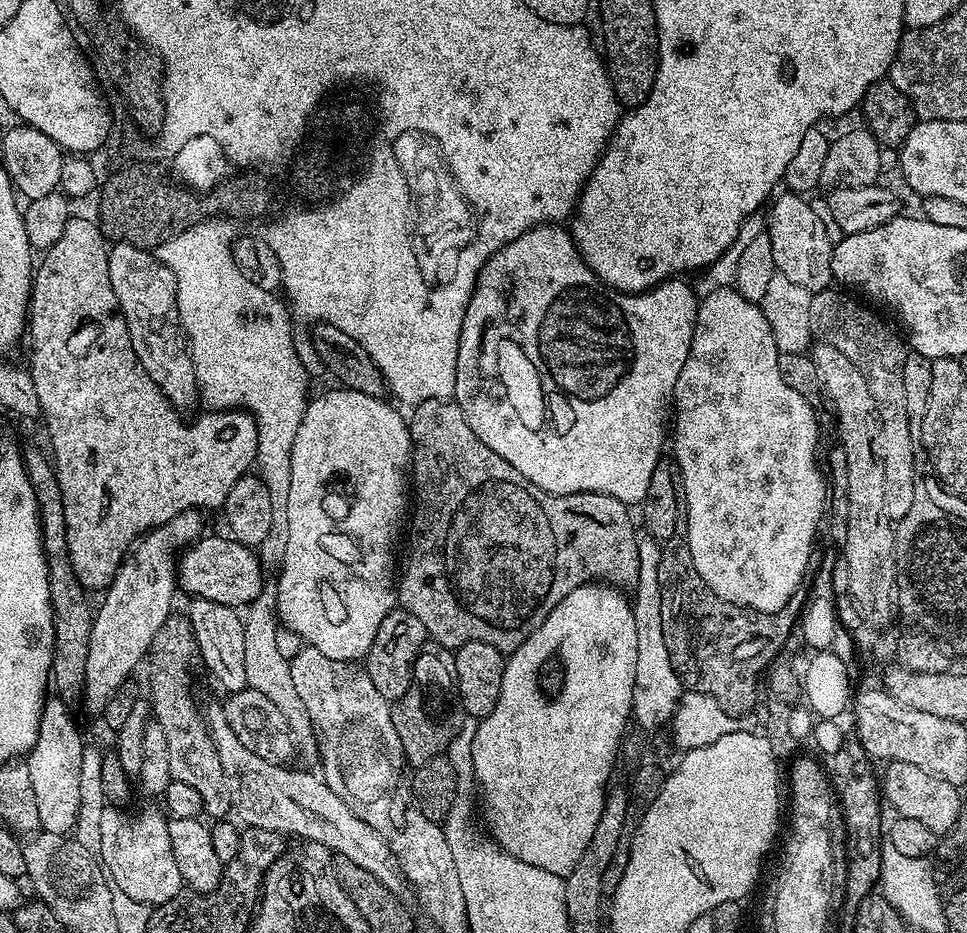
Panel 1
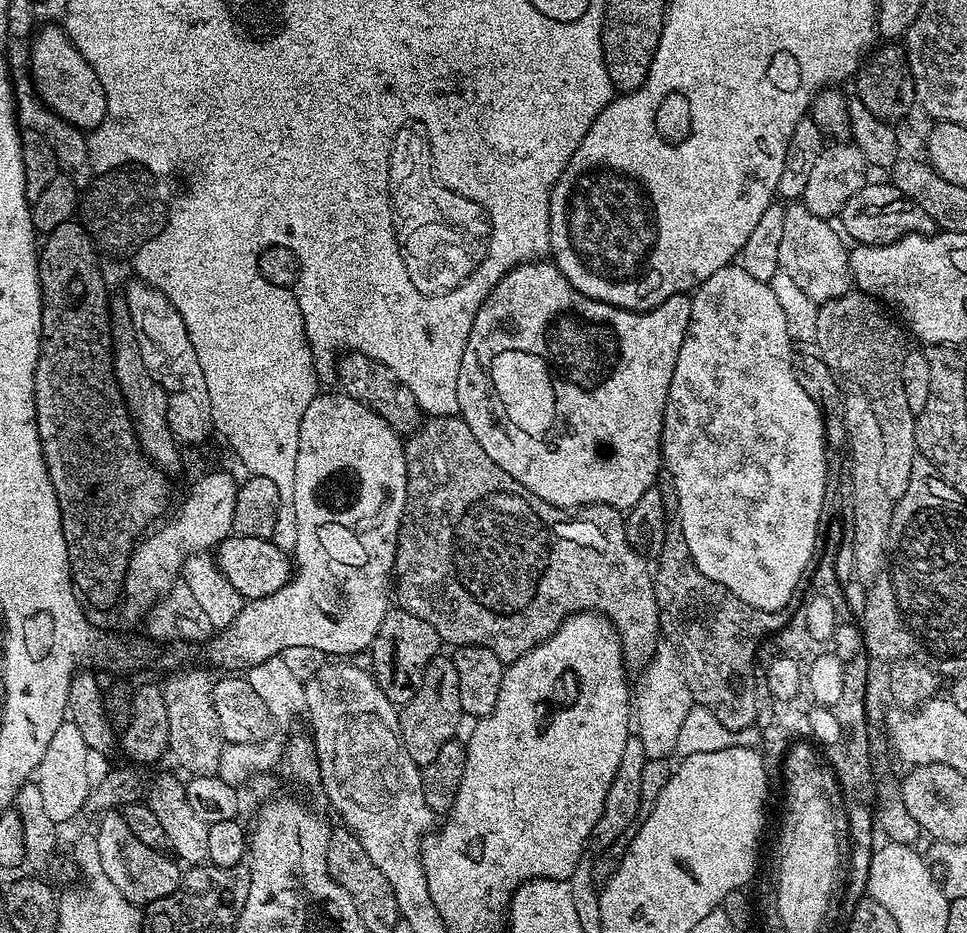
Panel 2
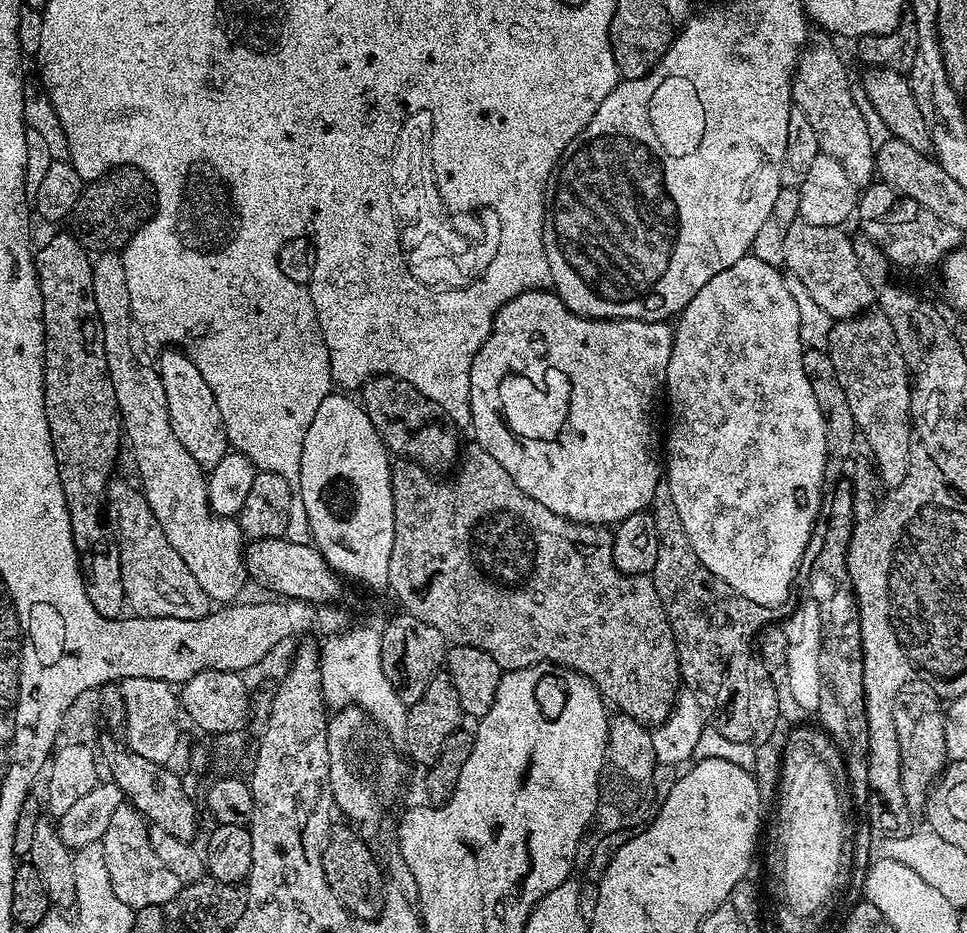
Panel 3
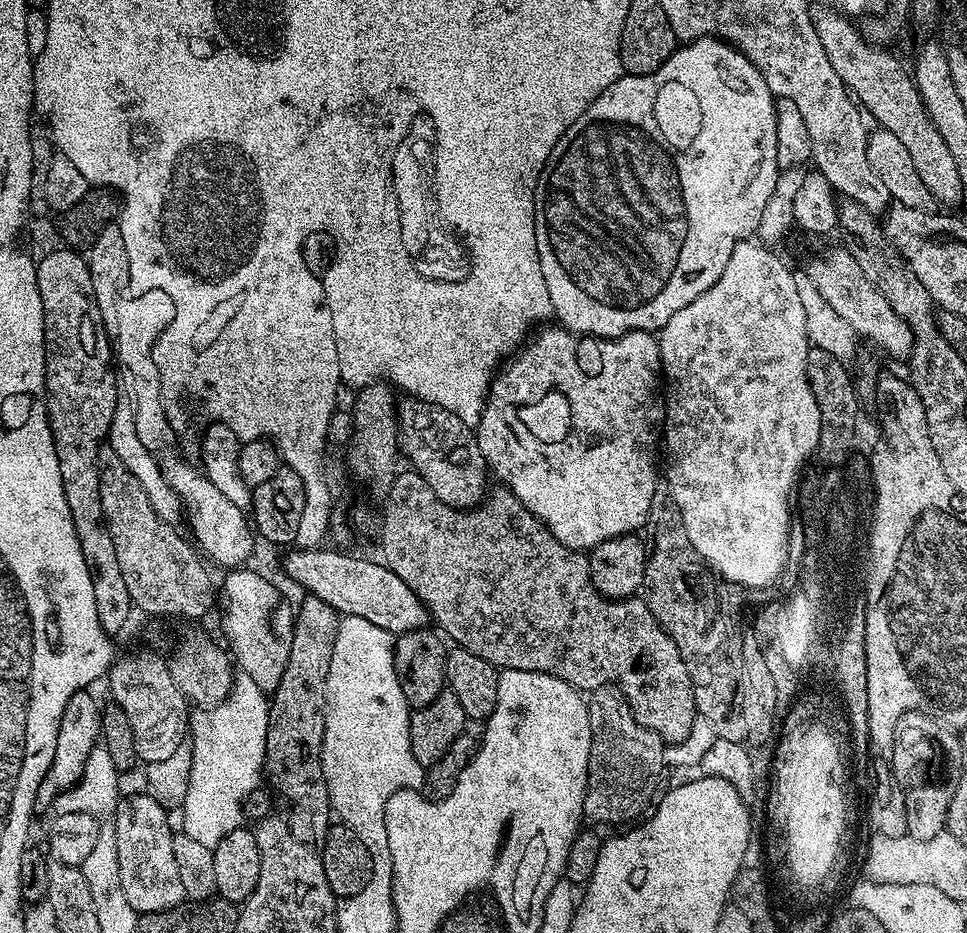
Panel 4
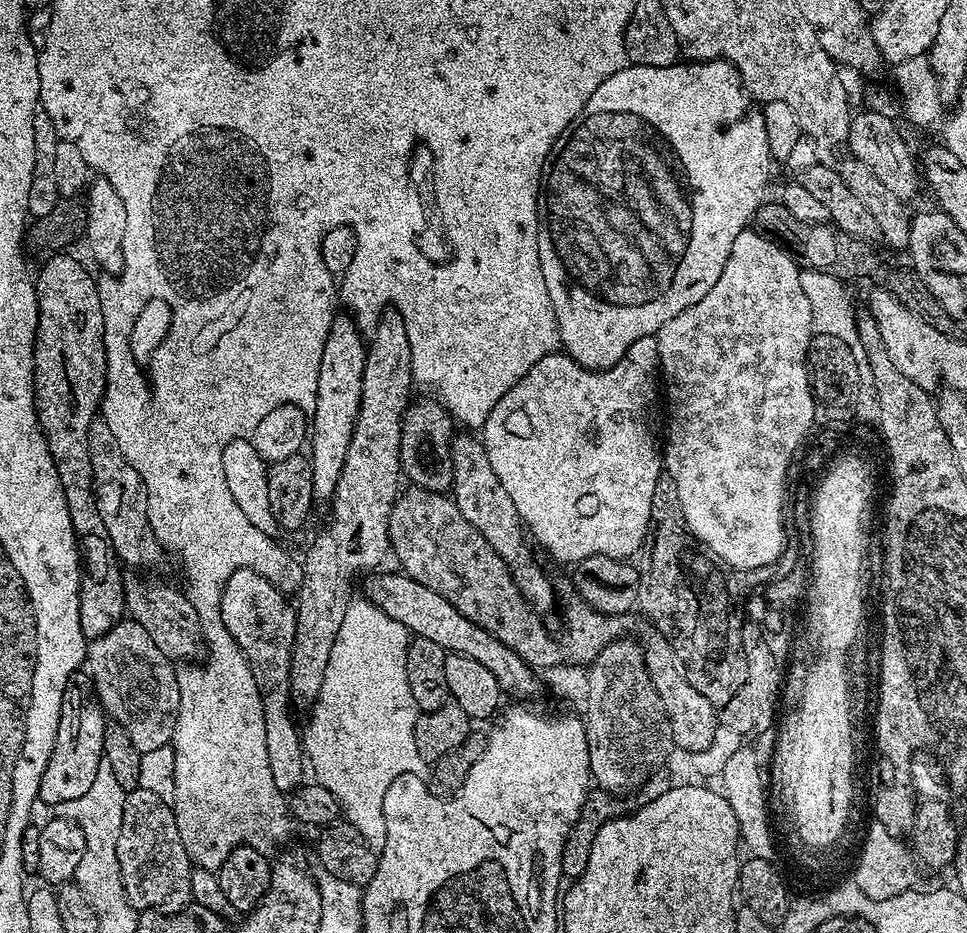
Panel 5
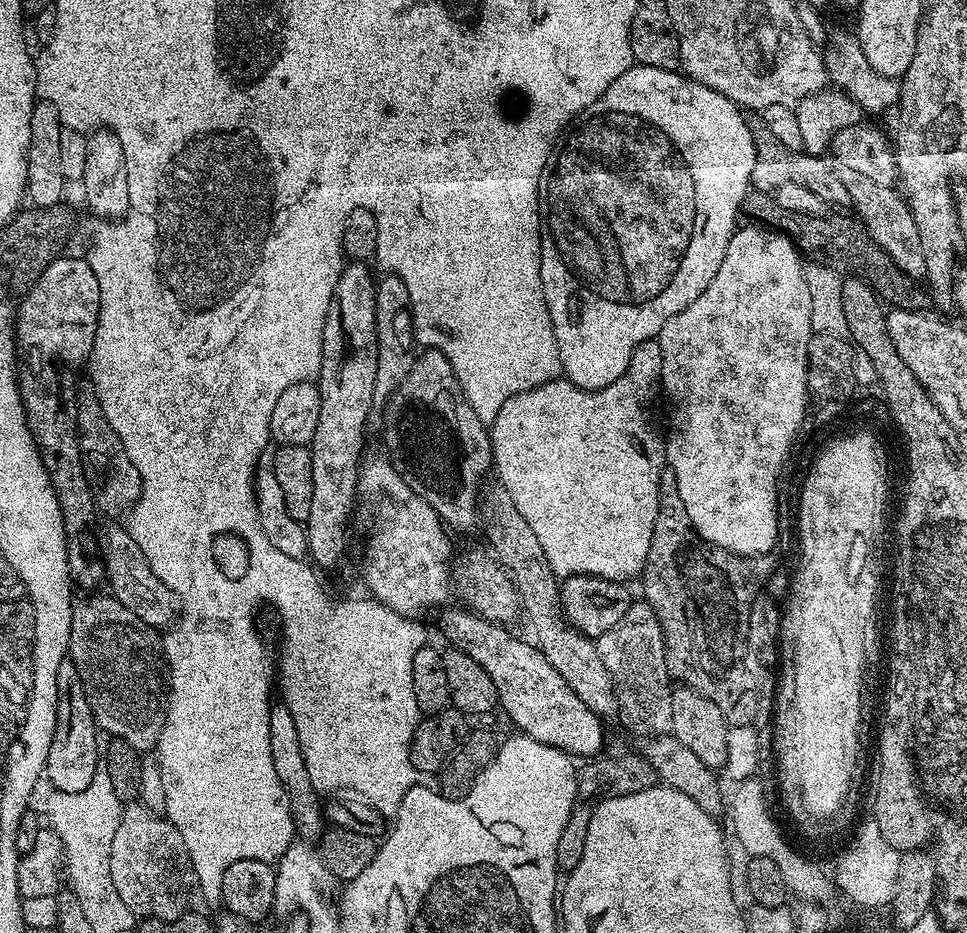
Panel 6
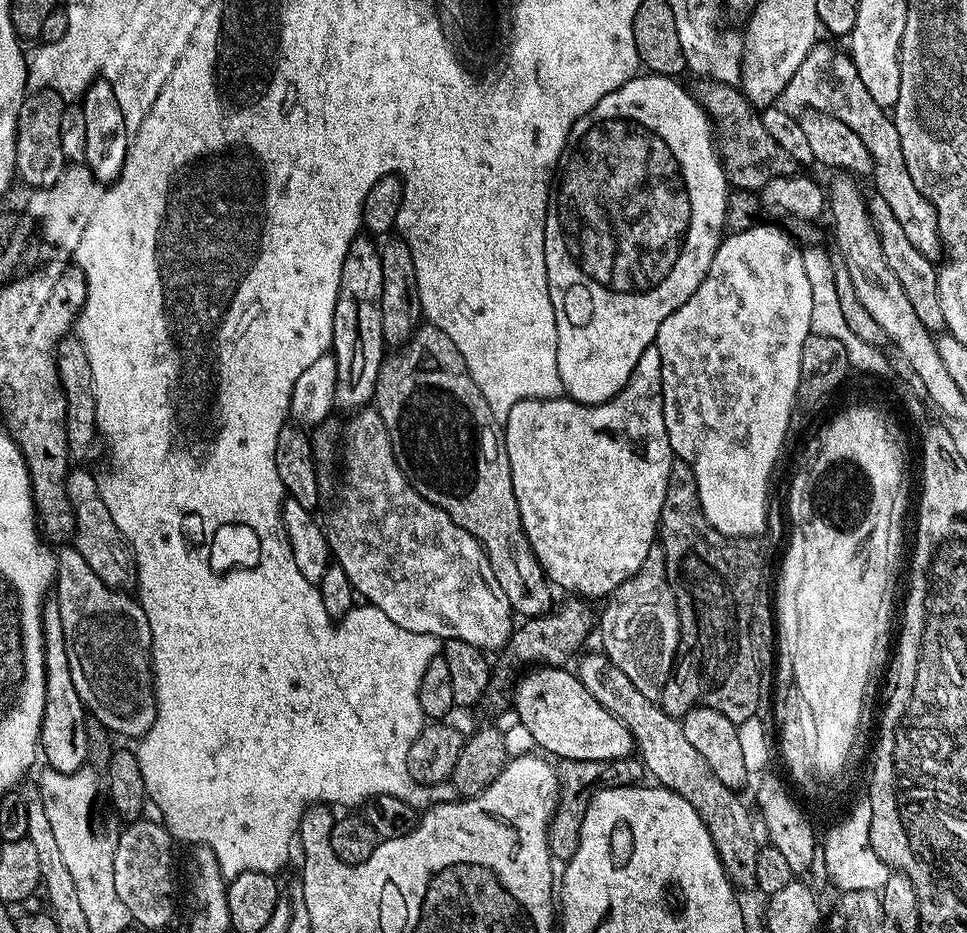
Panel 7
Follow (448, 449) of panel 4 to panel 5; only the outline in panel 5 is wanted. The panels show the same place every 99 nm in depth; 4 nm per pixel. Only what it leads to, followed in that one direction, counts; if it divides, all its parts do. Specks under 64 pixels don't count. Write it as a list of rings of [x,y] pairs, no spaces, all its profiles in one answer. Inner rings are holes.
[[[457,435],[452,442],[452,486],[451,499],[455,500],[462,518],[490,542],[492,549],[511,568],[512,577],[518,586],[518,590],[524,596],[524,600],[535,612],[547,614],[556,604],[556,592],[552,589],[552,580],[536,565],[532,552],[528,549],[529,537],[526,535],[524,523],[520,520],[518,510],[514,510],[514,502],[502,482],[498,482],[498,474],[490,466],[490,458],[486,458],[486,450],[475,435]]]

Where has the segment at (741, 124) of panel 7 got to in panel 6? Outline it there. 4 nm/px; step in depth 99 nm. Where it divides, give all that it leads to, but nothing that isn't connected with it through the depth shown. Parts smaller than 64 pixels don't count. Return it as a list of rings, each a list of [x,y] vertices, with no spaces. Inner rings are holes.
[[[760,118],[749,119],[748,129],[752,131],[756,147],[756,165],[751,183],[751,187],[755,191],[774,194],[778,190],[778,186],[786,186],[789,182],[794,182],[794,186],[802,186],[805,190],[818,194],[818,198],[822,198],[822,202],[826,202],[829,206],[849,203],[846,186],[840,177],[841,169],[827,155],[812,156],[806,151],[795,152],[782,146],[782,142],[778,142],[778,138],[774,138],[774,134],[770,134],[770,130],[766,130],[764,121]]]

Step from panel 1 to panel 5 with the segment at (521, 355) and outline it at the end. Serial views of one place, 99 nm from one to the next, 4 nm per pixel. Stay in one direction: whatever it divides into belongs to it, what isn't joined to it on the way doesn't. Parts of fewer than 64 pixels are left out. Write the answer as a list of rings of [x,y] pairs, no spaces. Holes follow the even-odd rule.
[[[643,336],[626,350],[626,354],[614,366],[593,370],[584,368],[571,356],[563,351],[557,350],[542,358],[542,362],[534,362],[530,370],[490,410],[490,418],[486,418],[482,429],[482,443],[486,450],[486,458],[490,458],[490,466],[494,469],[494,474],[498,474],[498,482],[502,482],[502,487],[506,489],[506,494],[510,494],[510,499],[514,502],[514,510],[518,510],[520,520],[524,523],[527,535],[533,541],[536,540],[553,556],[556,560],[561,560],[567,566],[575,566],[580,560],[585,560],[591,556],[605,556],[615,560],[628,560],[636,551],[645,547],[650,536],[650,525],[652,519],[652,503],[654,502],[654,486],[658,482],[662,471],[662,448],[652,437],[652,432],[648,429],[648,407],[658,396],[658,373],[660,372],[660,355],[658,354],[658,342],[655,336]]]

